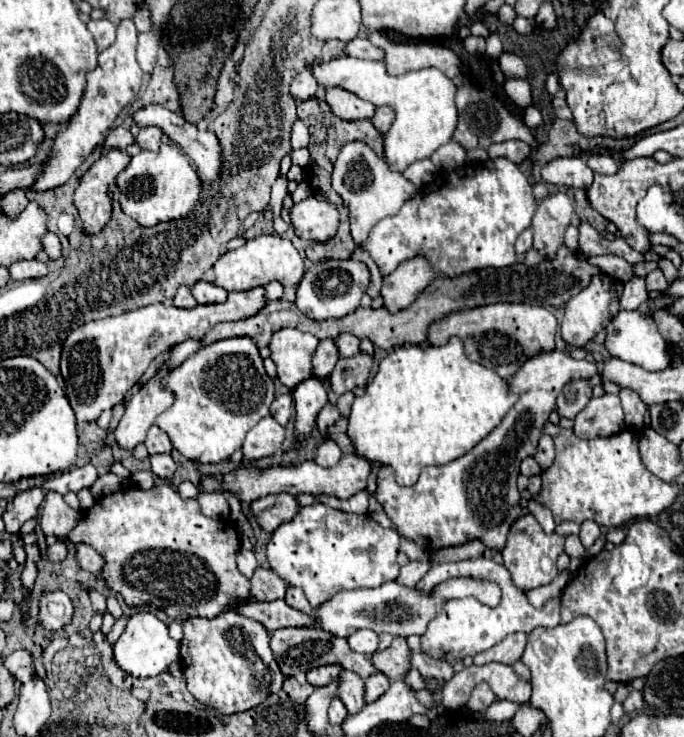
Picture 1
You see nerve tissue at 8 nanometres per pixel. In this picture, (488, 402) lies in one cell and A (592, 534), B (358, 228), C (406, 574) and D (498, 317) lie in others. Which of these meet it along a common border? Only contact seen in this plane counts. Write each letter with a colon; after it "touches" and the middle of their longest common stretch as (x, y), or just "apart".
A: apart
B: apart
C: apart
D: touches (468, 356)

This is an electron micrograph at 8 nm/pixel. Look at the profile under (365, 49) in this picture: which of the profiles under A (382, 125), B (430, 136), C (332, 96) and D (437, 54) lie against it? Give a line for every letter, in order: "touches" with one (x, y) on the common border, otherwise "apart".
A: apart
B: touches (362, 58)
C: apart
D: touches (375, 46)

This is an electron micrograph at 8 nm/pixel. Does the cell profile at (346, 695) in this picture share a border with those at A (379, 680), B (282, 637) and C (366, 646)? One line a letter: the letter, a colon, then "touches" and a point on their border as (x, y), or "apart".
A: touches (364, 691)
B: touches (354, 672)
C: apart

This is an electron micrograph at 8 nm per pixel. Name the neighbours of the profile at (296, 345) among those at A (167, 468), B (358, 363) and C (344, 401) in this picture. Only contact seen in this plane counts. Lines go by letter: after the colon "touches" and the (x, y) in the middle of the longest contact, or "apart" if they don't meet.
A: apart
B: apart
C: apart

